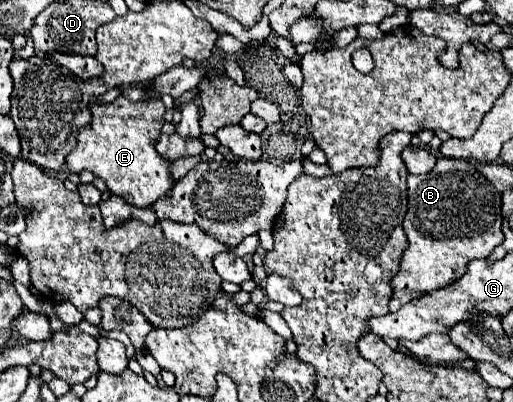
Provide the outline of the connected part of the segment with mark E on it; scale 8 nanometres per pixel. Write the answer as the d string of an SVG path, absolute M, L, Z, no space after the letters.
M120 96L108 104L98 102L90 110L92 122L88 128L80 130L76 148L66 158L68 170L76 174L80 170L92 170L94 176L106 182L112 194L138 208L148 208L158 198L166 196L174 186L170 178L170 162L166 162L154 148L154 138L160 138L160 128L164 124L166 108L162 100L132 102Z

